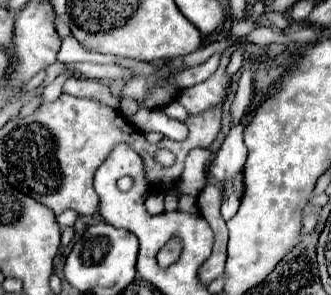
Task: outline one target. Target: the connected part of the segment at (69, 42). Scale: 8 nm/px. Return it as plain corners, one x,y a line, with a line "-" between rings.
67,36
67,38
62,38
62,46
57,55
57,62
61,62
61,64
71,64
75,62
113,64
113,62
117,62
117,58
111,56
111,54
92,52
87,48
83,48
73,36

